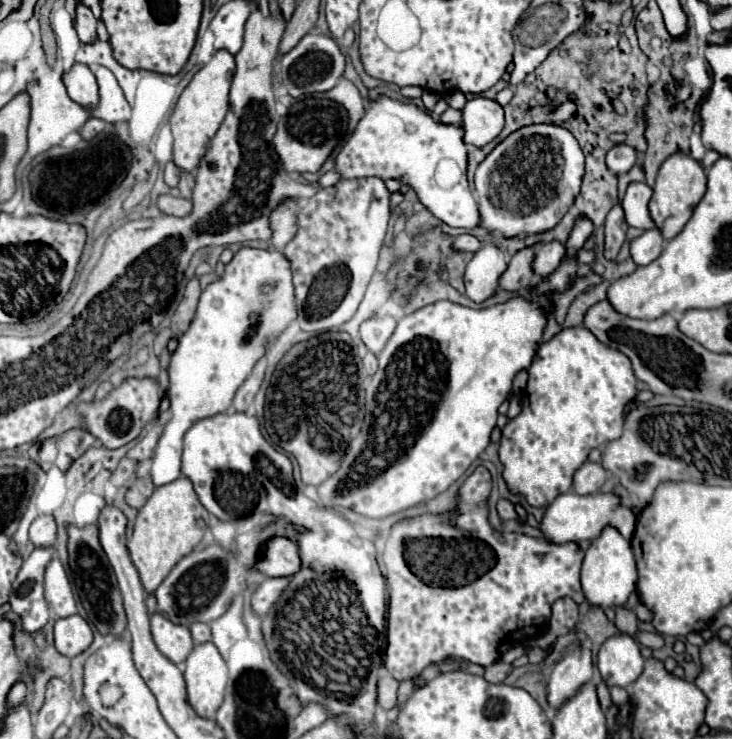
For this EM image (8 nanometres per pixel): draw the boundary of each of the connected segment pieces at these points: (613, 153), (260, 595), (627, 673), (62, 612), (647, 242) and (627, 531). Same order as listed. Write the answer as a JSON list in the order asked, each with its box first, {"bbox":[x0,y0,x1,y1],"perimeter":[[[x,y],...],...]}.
[{"bbox":[607,145,637,175],"perimeter":[[[615,145],[609,153],[607,153],[607,167],[611,169],[611,173],[621,175],[627,173],[637,161],[637,151],[629,145]]]},{"bbox":[251,577,289,615],"perimeter":[[[277,577],[277,579],[265,579],[263,583],[257,585],[251,597],[251,609],[255,615],[265,615],[275,601],[281,597],[283,589],[289,585],[287,577]]]},{"bbox":[597,633,643,687],"perimeter":[[[623,633],[609,637],[599,649],[597,667],[609,687],[631,685],[643,673],[643,657],[637,641]]]},{"bbox":[45,559,77,619],"perimeter":[[[53,559],[45,569],[45,599],[47,599],[55,619],[77,613],[71,585],[69,585],[69,579],[67,579],[65,569],[59,559]]]},{"bbox":[629,227,663,265],"perimeter":[[[654,227],[653,229],[649,229],[649,231],[645,231],[641,237],[629,241],[629,245],[631,245],[631,257],[633,257],[633,261],[637,265],[649,265],[663,251],[663,237],[660,230]]]},{"bbox":[539,491,635,543],"perimeter":[[[573,491],[569,493],[563,493],[559,495],[547,509],[545,509],[545,515],[539,523],[539,529],[543,533],[543,537],[551,543],[569,543],[569,541],[591,541],[595,539],[603,527],[607,525],[613,525],[619,529],[619,533],[625,537],[625,539],[631,539],[633,537],[633,531],[635,531],[635,515],[631,513],[631,509],[627,507],[621,507],[619,505],[619,497],[613,495],[613,493],[597,493],[597,495],[577,495]]]}]

